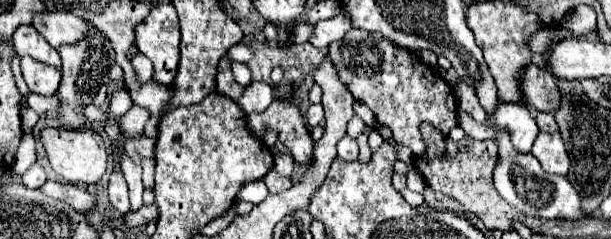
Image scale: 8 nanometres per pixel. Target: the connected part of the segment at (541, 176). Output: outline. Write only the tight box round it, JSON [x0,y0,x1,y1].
[493,129,589,221]

